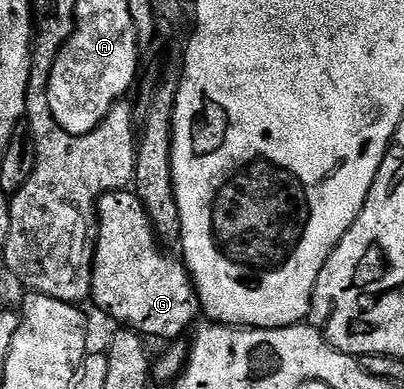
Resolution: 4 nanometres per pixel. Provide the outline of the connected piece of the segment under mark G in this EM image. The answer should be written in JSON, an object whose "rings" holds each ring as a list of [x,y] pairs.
{"rings":[[[133,190],[109,191],[107,195],[102,195],[98,199],[98,244],[94,250],[92,303],[100,310],[107,311],[118,325],[136,331],[143,337],[151,340],[181,340],[178,338],[200,319],[198,290],[194,287],[190,272],[186,270],[185,262],[181,258],[173,259],[170,255],[173,254],[167,253],[158,242],[152,221],[140,197],[135,195]]]}

